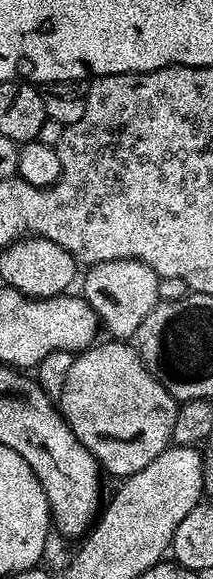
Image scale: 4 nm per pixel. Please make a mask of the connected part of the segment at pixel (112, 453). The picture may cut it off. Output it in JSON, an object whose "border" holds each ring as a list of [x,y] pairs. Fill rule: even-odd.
{"border":[[[114,338],[106,342],[108,344],[96,342],[72,359],[69,374],[65,374],[63,388],[57,397],[57,407],[81,446],[85,446],[85,450],[89,450],[89,454],[99,461],[100,469],[106,475],[108,472],[111,476],[126,478],[137,474],[137,470],[145,470],[145,466],[149,466],[149,462],[153,462],[153,458],[157,458],[157,454],[164,452],[171,444],[177,402],[143,365],[143,359],[130,343]]]}

